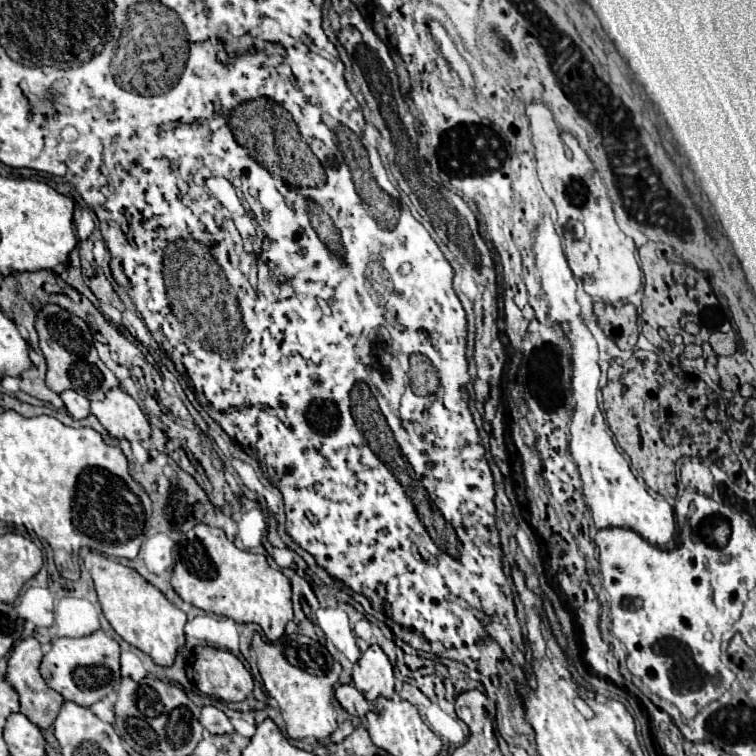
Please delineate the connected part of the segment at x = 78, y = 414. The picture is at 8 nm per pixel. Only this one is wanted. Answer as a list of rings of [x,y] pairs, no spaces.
[[[65,390],[61,392],[61,400],[65,402],[65,408],[67,412],[75,418],[75,420],[81,420],[85,416],[89,416],[89,400],[81,394],[77,394],[75,390]]]

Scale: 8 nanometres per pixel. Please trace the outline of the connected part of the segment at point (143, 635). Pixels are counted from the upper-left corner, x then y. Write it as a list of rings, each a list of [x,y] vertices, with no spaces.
[[[93,552],[85,556],[85,566],[93,576],[99,604],[113,630],[125,642],[149,654],[155,664],[171,666],[177,650],[185,644],[185,632],[183,632],[183,626],[187,622],[185,612],[179,610],[173,602],[169,602],[159,588],[155,588],[137,570],[129,566],[123,566],[111,558]]]

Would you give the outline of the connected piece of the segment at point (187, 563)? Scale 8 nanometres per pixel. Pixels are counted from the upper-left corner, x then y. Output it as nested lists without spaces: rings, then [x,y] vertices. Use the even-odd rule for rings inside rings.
[[[197,524],[177,542],[171,586],[185,602],[207,614],[227,616],[241,624],[259,624],[269,640],[281,638],[287,622],[293,618],[289,578],[281,570],[271,568],[263,554],[239,550],[225,532],[215,526]]]

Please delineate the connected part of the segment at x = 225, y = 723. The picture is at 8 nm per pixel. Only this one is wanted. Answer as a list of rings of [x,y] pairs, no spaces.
[[[203,706],[201,724],[211,734],[231,734],[233,732],[233,726],[231,726],[229,718],[223,714],[223,710],[219,710],[215,706]]]

